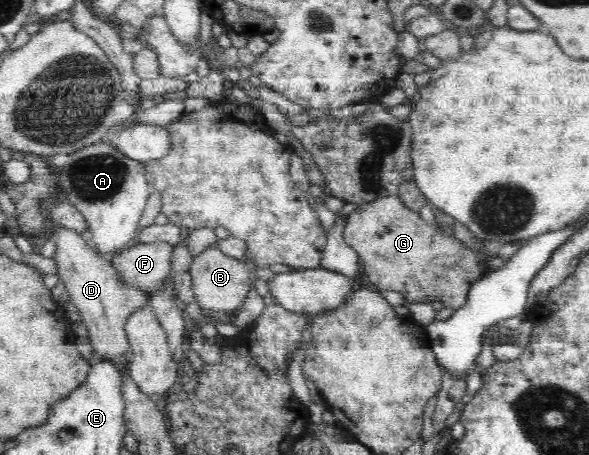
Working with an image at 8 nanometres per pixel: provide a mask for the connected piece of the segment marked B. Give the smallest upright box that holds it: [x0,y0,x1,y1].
[189,242,251,315]

